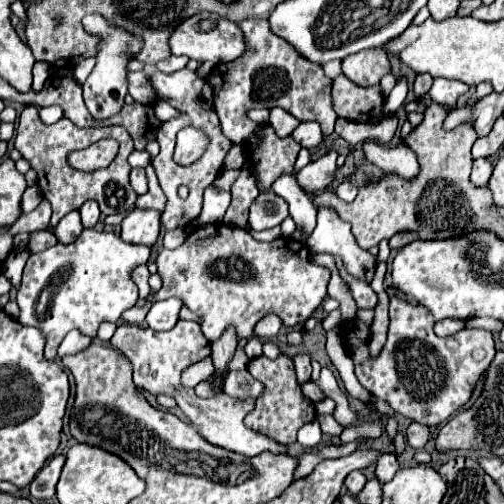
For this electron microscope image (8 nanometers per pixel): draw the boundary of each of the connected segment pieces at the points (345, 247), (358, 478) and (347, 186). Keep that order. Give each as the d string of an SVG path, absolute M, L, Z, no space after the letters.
M323 207L317 211L317 227L305 243L313 253L329 253L333 257L341 257L349 275L371 283L377 257L357 245L351 233L351 225L343 223L333 209Z
M353 471L353 473L349 473L347 475L347 479L345 479L345 489L355 497L361 489L363 489L363 485L365 485L365 475L361 473L361 471Z
M347 179L345 181L341 181L341 185L337 187L337 191L335 191L343 201L353 201L355 199L355 195L357 195L357 187L355 185L351 185Z

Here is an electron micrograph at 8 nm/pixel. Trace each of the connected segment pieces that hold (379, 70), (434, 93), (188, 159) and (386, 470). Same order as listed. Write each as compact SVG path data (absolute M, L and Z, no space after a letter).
M375 49L375 53L361 51L343 59L343 75L361 87L377 85L387 73L391 73L391 65L381 49Z
M435 79L433 87L429 89L429 97L431 101L445 105L449 109L457 107L457 99L469 91L469 85L461 83L461 81L453 81L453 79Z
M185 127L177 135L177 147L175 147L175 161L179 165L189 165L197 157L201 157L203 149L207 145L207 137L201 129Z
M385 453L379 457L377 461L377 469L375 469L375 477L379 479L379 483L389 483L395 475L395 471L399 469L397 465L397 457L395 453Z

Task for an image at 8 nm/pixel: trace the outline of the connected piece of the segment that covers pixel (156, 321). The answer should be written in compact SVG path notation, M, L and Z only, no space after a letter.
M175 297L165 299L165 301L155 301L145 315L145 323L155 331L167 331L167 329L175 327L175 321L179 319L181 305L183 303Z

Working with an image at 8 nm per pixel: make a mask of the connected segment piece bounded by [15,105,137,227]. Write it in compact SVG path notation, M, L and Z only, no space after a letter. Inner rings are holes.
M29 105L29 107L23 109L15 133L17 133L15 135L15 147L21 151L21 155L35 169L37 185L39 185L43 197L53 207L51 227L57 227L61 217L65 217L67 213L73 210L78 210L87 200L95 199L99 203L99 209L101 209L103 215L123 213L123 211L129 211L135 205L137 193L129 185L129 171L131 171L131 167L127 165L127 157L133 151L133 141L131 141L131 135L123 127L105 125L105 127L79 129L69 119L59 119L53 125L45 125L39 119L37 107ZM105 137L113 137L119 143L119 153L117 153L117 157L113 159L113 163L109 167L97 169L97 171L77 171L77 169L73 169L67 163L67 155L69 153L85 149L85 147L89 147L95 141L105 139Z

